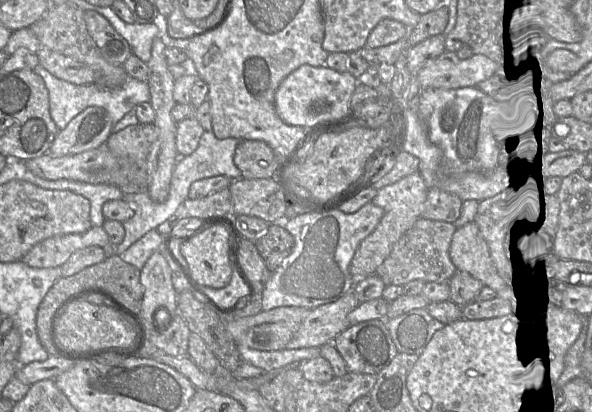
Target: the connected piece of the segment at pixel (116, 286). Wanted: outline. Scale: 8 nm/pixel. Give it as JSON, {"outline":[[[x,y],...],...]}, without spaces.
{"outline":[[[119,255],[106,257],[104,261],[89,266],[69,277],[61,277],[50,288],[39,305],[36,317],[37,335],[40,343],[49,356],[60,356],[51,340],[51,323],[57,309],[69,298],[91,288],[102,288],[110,292],[123,306],[135,314],[139,314],[144,295],[144,288],[140,282],[140,270],[126,263]]]}

